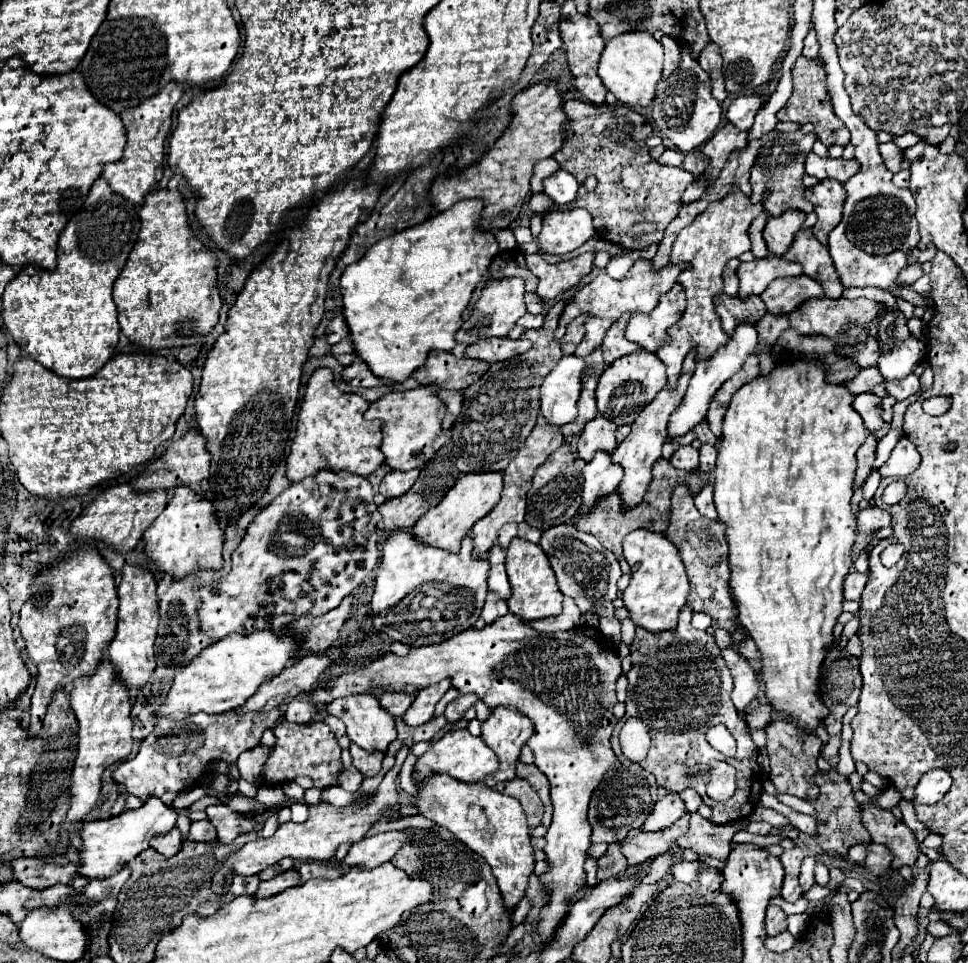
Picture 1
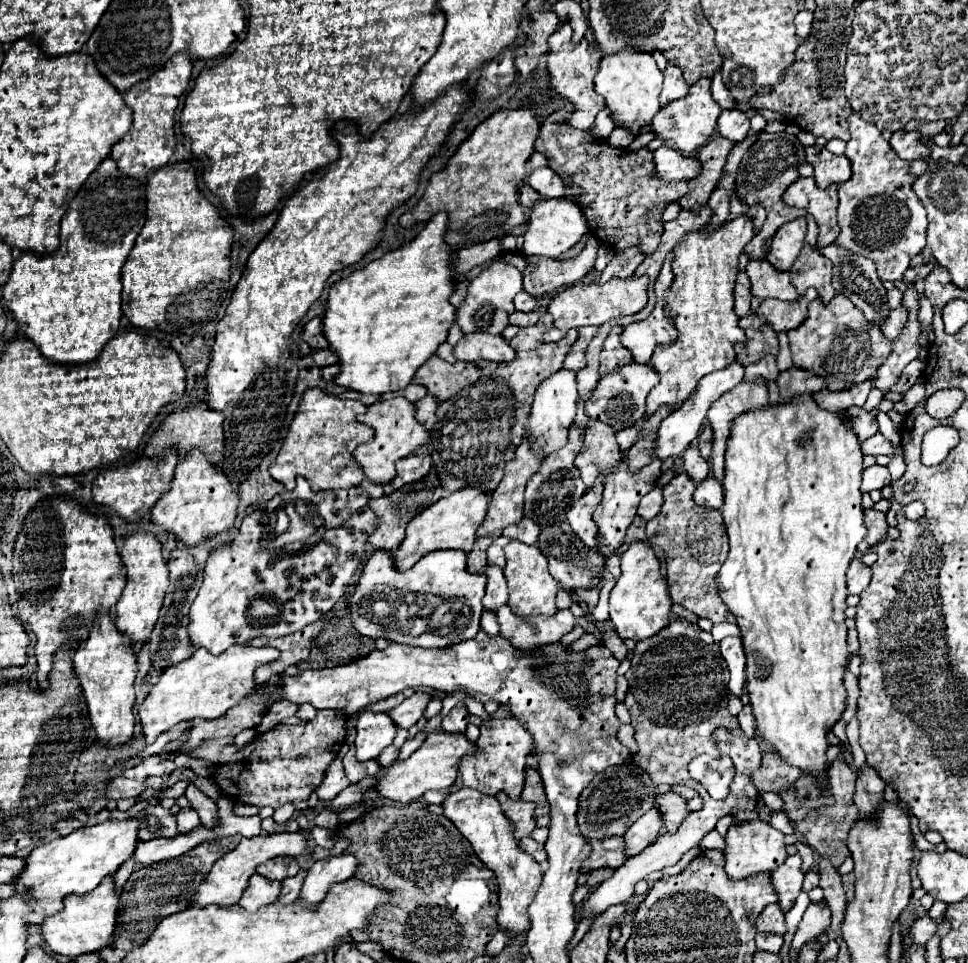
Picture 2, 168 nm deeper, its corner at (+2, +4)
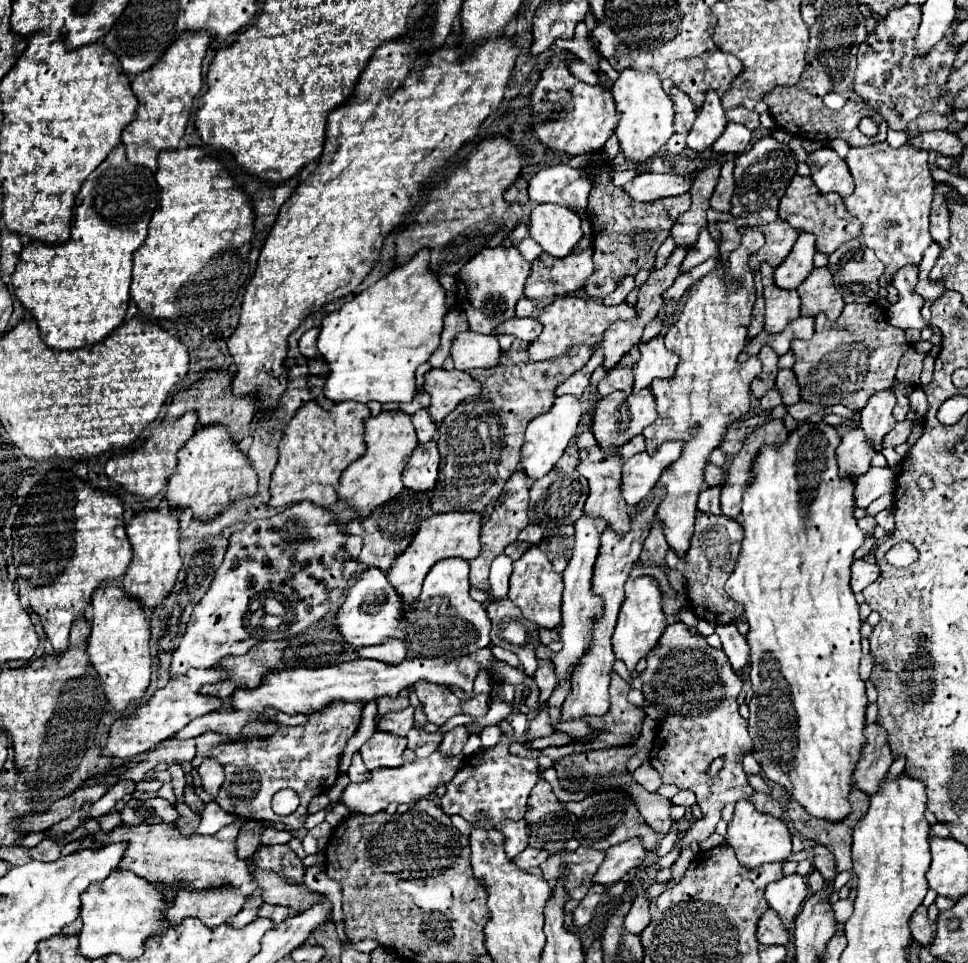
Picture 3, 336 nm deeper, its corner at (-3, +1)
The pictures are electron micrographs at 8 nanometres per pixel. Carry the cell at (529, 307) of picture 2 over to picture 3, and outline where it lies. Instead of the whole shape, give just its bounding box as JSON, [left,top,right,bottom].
[516,297,534,317]

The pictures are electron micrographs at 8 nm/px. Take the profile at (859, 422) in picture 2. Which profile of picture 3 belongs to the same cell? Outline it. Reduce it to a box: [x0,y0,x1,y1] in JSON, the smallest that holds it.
[838,427,876,477]

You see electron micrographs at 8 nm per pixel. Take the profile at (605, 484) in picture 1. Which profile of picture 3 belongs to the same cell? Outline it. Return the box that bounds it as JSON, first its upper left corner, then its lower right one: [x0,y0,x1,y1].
[552,515,606,681]

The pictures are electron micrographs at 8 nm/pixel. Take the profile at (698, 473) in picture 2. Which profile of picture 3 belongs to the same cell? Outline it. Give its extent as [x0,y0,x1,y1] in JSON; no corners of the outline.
[704,463,724,487]

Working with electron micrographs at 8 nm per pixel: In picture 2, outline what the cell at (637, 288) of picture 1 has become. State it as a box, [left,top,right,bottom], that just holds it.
[541,276,649,342]

